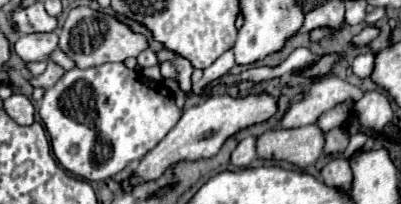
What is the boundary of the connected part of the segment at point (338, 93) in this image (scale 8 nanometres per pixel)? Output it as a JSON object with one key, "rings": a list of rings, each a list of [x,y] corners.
{"rings":[[[324,78],[320,82],[316,82],[312,88],[300,92],[288,112],[282,118],[282,128],[298,128],[298,126],[308,126],[308,124],[316,124],[318,118],[332,110],[334,106],[346,102],[346,100],[360,100],[362,98],[362,90],[340,80],[340,78]]]}

